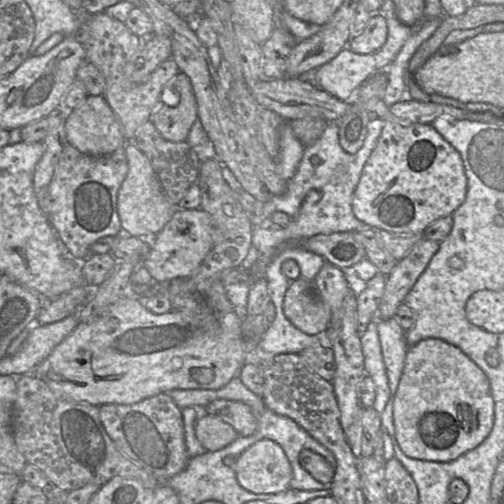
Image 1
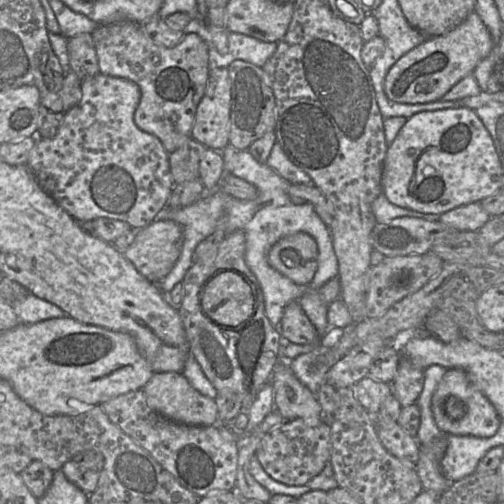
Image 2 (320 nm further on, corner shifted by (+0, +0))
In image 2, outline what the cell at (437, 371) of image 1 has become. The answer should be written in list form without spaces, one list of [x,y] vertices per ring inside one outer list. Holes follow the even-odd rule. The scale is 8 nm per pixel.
[[[447,369],[433,393],[431,409],[437,427],[448,434],[490,438],[500,427],[500,417],[495,407],[461,369]]]

